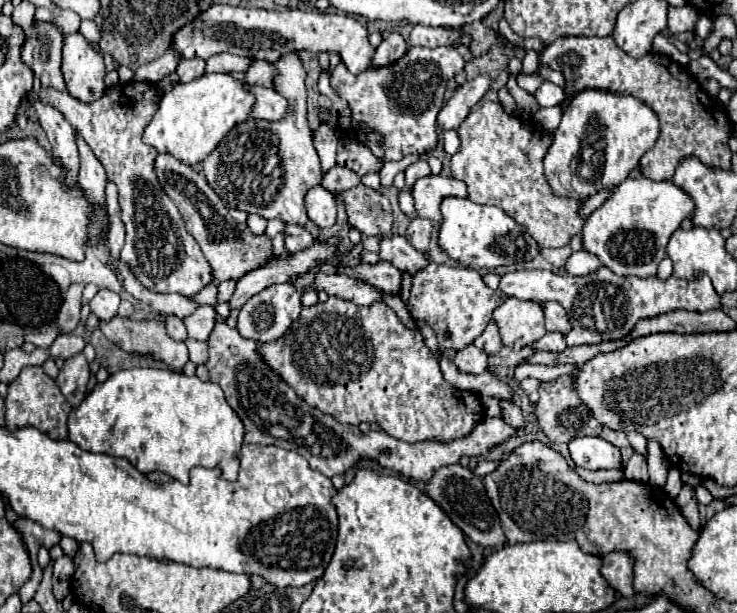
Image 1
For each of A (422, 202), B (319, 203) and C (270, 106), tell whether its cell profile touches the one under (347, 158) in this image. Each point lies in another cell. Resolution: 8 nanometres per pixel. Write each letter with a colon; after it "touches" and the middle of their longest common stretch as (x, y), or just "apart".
A: apart
B: apart
C: apart

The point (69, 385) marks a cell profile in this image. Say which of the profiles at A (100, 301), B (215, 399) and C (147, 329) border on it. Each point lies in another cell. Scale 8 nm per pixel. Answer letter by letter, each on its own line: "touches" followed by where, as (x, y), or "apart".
A: apart
B: touches (81, 401)
C: apart

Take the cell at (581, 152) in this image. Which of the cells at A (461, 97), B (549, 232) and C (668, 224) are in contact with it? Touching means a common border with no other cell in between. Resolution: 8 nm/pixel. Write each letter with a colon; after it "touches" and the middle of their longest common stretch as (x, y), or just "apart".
A: apart
B: touches (549, 182)
C: touches (621, 182)

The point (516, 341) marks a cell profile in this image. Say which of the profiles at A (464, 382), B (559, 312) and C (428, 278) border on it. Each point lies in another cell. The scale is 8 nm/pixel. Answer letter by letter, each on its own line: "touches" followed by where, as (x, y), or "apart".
A: apart
B: touches (544, 317)
C: touches (495, 308)

